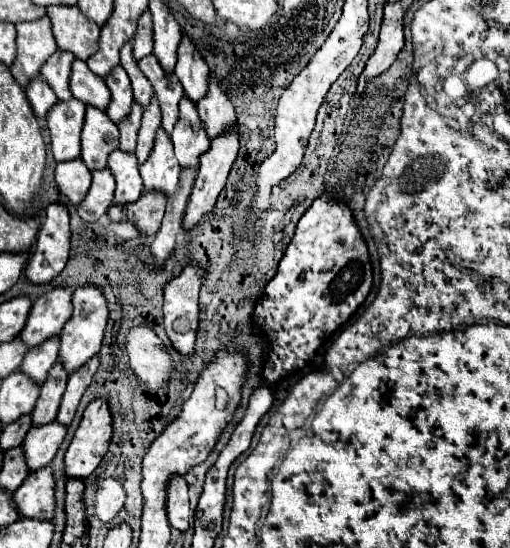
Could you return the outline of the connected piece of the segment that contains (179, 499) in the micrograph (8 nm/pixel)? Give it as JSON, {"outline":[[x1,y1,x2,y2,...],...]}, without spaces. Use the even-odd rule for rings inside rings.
{"outline":[[172,477,168,485,168,521,178,531,188,531,190,523,190,501,188,501,188,485,184,477]]}

